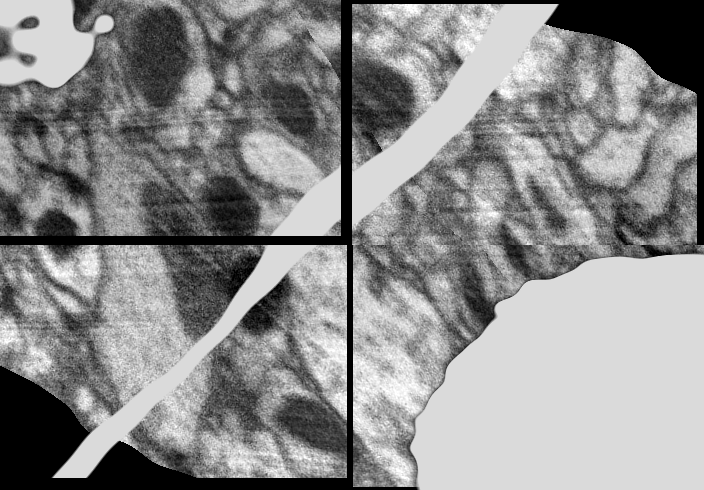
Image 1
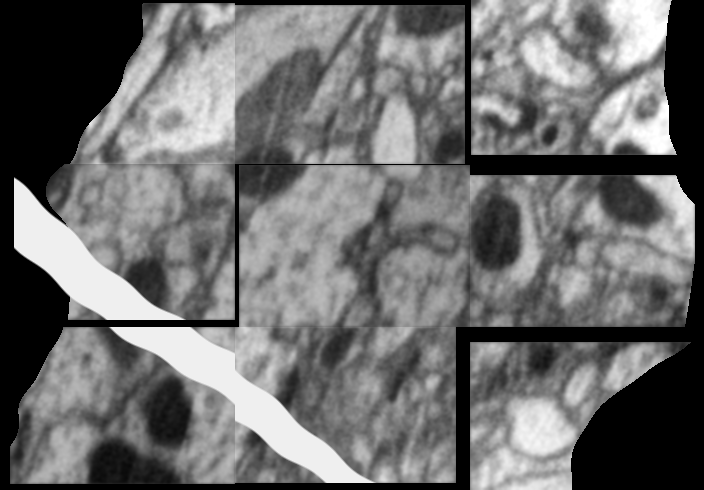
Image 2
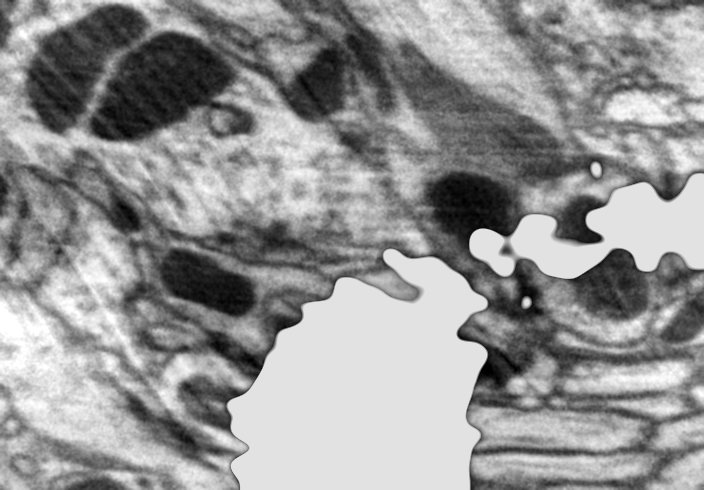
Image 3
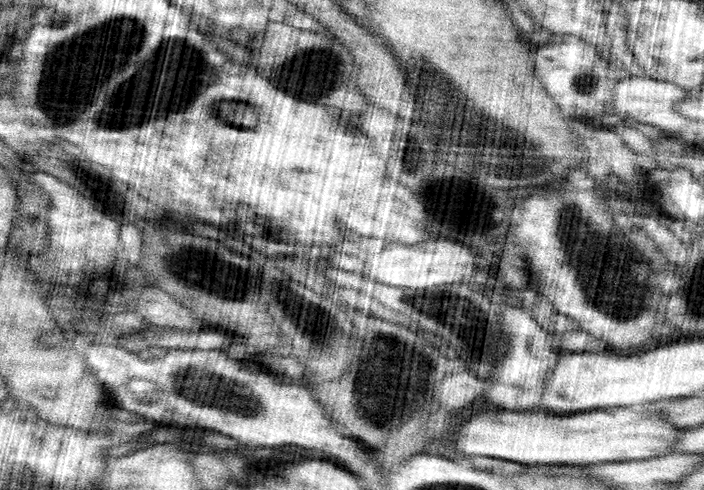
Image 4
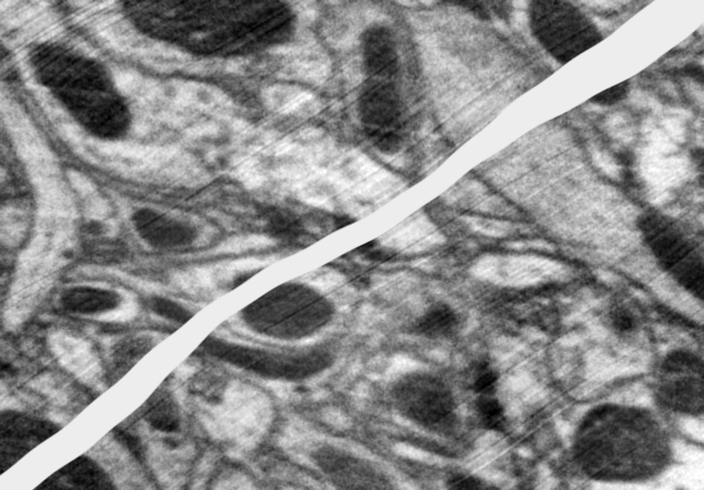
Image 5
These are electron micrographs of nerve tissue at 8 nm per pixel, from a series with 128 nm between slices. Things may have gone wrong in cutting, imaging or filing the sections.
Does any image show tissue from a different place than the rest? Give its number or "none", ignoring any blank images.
none

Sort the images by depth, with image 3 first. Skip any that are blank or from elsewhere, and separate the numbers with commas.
3, 4, 1, 2, 5

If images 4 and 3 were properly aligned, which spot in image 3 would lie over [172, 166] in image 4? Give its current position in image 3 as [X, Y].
[177, 177]

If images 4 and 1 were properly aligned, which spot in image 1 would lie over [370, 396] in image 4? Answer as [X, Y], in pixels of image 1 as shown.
[399, 93]

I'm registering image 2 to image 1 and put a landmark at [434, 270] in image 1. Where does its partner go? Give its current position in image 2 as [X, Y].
[387, 287]

